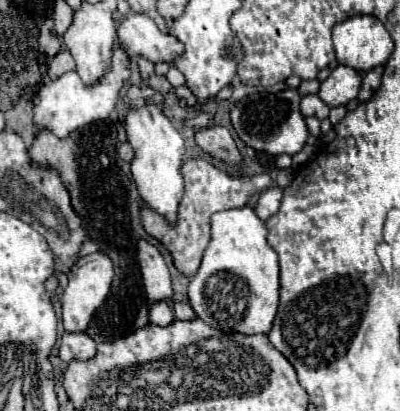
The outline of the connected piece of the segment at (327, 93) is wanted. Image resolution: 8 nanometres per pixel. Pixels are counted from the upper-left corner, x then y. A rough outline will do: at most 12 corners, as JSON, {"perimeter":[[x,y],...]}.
{"perimeter":[[337,66],[321,84],[325,104],[343,106],[357,98],[361,74]]}

